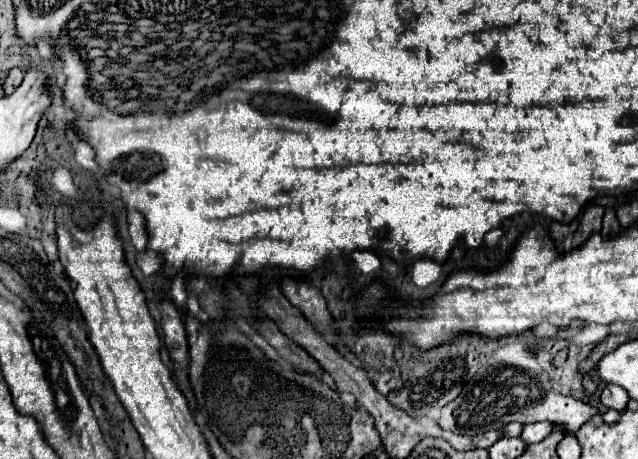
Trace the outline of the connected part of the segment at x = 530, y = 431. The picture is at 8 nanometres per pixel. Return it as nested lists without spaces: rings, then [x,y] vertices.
[[[534,422],[534,424],[526,424],[524,432],[522,432],[522,440],[532,442],[540,442],[544,440],[554,428],[560,428],[560,432],[568,432],[566,424],[554,424],[554,422]]]

